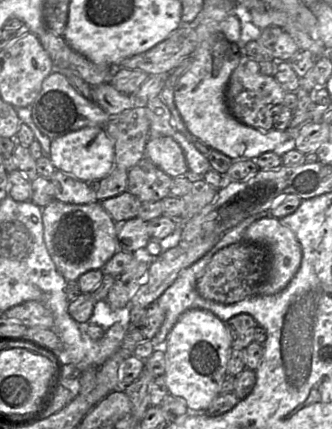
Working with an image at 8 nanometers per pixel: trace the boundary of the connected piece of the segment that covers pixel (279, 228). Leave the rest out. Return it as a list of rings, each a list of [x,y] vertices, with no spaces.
[[[268,216],[249,226],[244,233],[243,241],[264,246],[267,250],[268,270],[257,294],[274,295],[283,291],[298,273],[302,264],[302,248],[294,232],[278,218]]]

